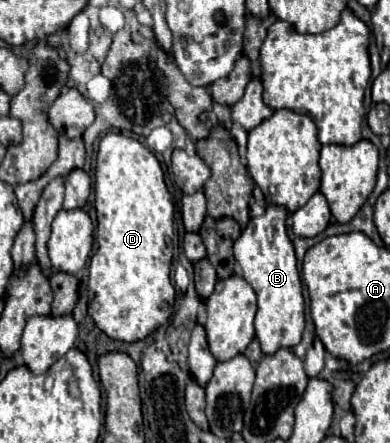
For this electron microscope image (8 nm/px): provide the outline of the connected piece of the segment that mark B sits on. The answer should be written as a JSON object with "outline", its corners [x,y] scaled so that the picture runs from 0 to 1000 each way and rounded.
{"outline":[[[692,460],[672,488],[641,492],[615,537],[600,546],[600,578],[621,605],[621,623],[656,655],[662,704],[656,704],[656,758],[677,799],[703,799],[718,786],[754,786],[779,745],[779,668],[774,637],[759,600],[754,551],[733,524],[738,474],[728,465]]]}

